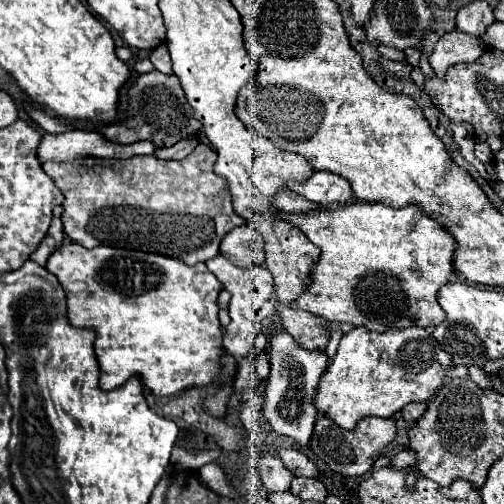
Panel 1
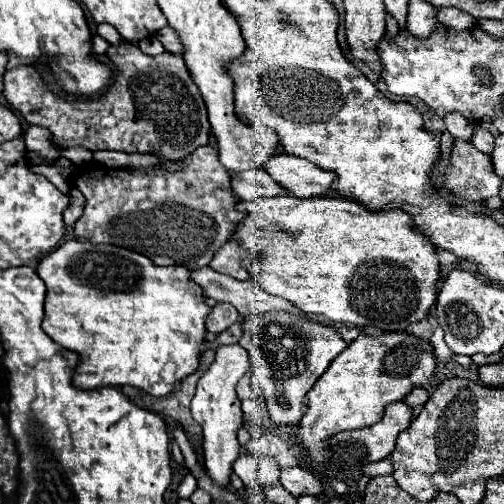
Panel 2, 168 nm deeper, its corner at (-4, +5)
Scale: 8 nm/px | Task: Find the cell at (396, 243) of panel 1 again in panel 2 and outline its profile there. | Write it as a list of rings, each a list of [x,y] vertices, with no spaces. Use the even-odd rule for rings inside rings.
[[[277,196],[277,198],[259,198],[259,200],[251,200],[251,202],[239,202],[237,208],[243,210],[247,216],[237,226],[235,236],[241,244],[245,244],[247,250],[253,252],[253,258],[245,260],[245,266],[251,272],[253,280],[265,292],[293,302],[297,308],[301,308],[309,316],[321,318],[325,322],[341,322],[341,324],[357,326],[357,328],[371,330],[371,332],[395,332],[395,330],[405,330],[413,322],[425,320],[437,302],[437,286],[435,284],[441,278],[439,276],[441,270],[439,270],[437,248],[431,244],[429,238],[425,238],[425,234],[415,232],[413,218],[407,212],[401,212],[401,210],[369,210],[369,208],[365,208],[353,200],[347,200],[347,198],[307,198],[307,200],[301,200],[295,196]]]

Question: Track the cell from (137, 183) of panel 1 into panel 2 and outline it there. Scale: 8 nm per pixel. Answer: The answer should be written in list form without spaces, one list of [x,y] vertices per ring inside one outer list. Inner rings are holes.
[[[201,146],[177,164],[179,170],[155,168],[147,174],[113,170],[97,162],[79,166],[71,184],[83,194],[85,208],[75,222],[75,236],[93,244],[107,242],[141,252],[159,266],[207,266],[245,214],[235,208],[239,198],[231,190],[231,176],[221,166],[217,148]]]

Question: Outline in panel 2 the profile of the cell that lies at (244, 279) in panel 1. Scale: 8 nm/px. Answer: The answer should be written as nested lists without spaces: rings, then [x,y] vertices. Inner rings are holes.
[[[241,344],[219,346],[215,362],[197,382],[197,392],[191,400],[191,414],[195,422],[199,422],[203,428],[205,468],[207,468],[207,474],[213,478],[213,482],[219,486],[229,486],[231,466],[241,454],[237,432],[243,426],[243,418],[241,418],[241,400],[235,394],[235,386],[249,368],[251,368],[249,354],[245,352],[245,348],[241,348]]]

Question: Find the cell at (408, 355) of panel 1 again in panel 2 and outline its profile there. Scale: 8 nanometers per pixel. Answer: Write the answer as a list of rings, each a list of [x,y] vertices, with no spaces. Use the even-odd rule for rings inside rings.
[[[385,332],[379,336],[359,334],[351,344],[347,344],[347,350],[341,352],[333,360],[333,364],[327,368],[327,372],[309,390],[309,394],[307,394],[309,408],[299,422],[297,436],[305,444],[305,448],[311,452],[311,458],[315,462],[323,462],[325,460],[325,440],[331,434],[341,432],[341,430],[365,428],[365,426],[377,424],[381,420],[387,404],[403,400],[415,386],[427,386],[429,382],[433,382],[435,372],[437,372],[437,362],[435,362],[435,352],[433,352],[431,342],[425,342],[407,332],[393,332],[393,334]]]

